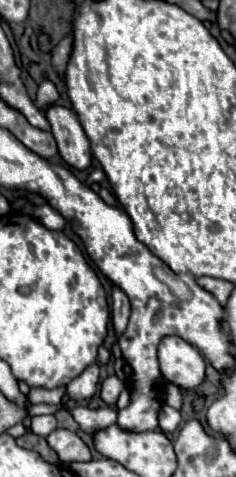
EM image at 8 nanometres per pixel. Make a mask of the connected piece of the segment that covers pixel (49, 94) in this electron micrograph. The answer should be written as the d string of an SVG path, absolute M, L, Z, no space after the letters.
M45 80L45 82L41 82L41 84L39 84L37 100L35 100L35 104L39 106L39 110L41 110L41 108L45 108L47 104L53 104L57 98L59 98L59 92L57 92L57 88L55 88L55 84L53 84L53 82Z

